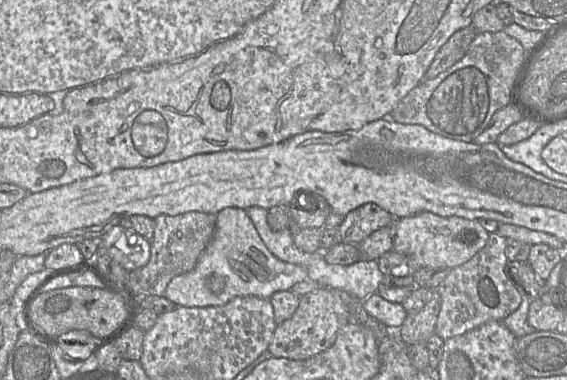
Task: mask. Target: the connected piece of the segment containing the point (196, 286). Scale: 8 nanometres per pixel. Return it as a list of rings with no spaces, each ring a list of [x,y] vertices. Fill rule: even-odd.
[[[227,207],[216,214],[213,236],[195,267],[189,272],[173,277],[166,287],[164,296],[177,306],[221,306],[239,296],[269,299],[275,292],[291,290],[296,283],[307,278],[308,273],[304,267],[284,262],[270,252],[244,209]]]

